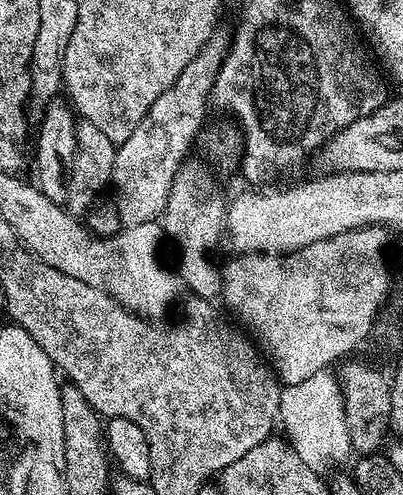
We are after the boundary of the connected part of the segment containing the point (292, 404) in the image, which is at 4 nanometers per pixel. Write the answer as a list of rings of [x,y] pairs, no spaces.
[[[330,369],[309,376],[309,380],[301,380],[301,384],[282,387],[279,422],[297,456],[316,472],[322,471],[326,462],[343,462],[349,455],[351,441],[345,428],[343,393],[338,377]]]

